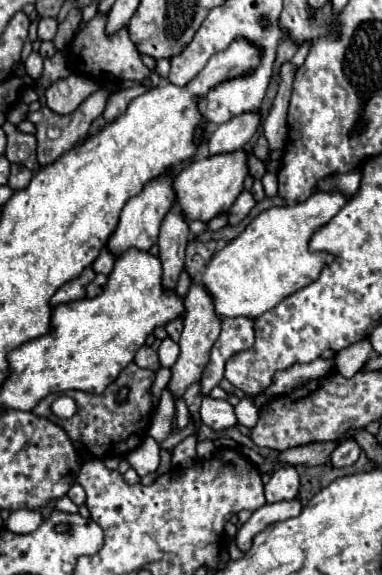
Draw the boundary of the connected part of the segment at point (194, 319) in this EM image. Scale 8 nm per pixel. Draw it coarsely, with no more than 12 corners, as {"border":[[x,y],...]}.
{"border":[[192,283],[168,391],[200,381],[220,335],[212,297]]}

